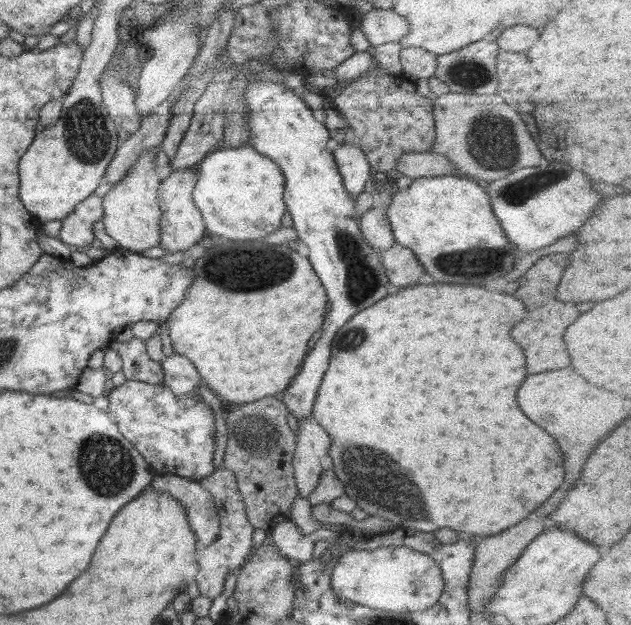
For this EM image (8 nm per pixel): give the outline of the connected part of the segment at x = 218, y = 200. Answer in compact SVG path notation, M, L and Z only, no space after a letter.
M250 146L219 147L200 162L193 201L203 216L207 232L217 239L224 236L230 240L263 240L282 226L282 216L287 210L283 199L284 175L278 164Z

